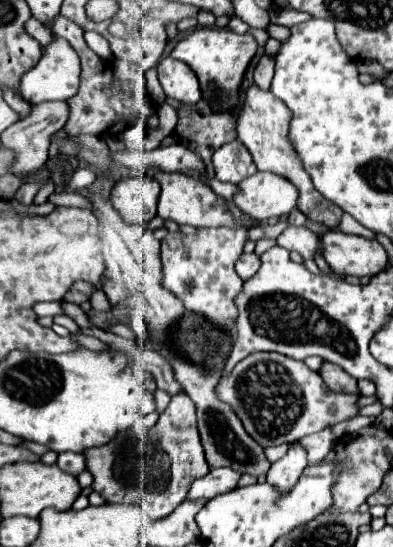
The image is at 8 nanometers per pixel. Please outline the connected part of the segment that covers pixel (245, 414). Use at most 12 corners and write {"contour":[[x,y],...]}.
{"contour":[[254,352],[220,378],[262,448],[358,414],[318,372]]}

